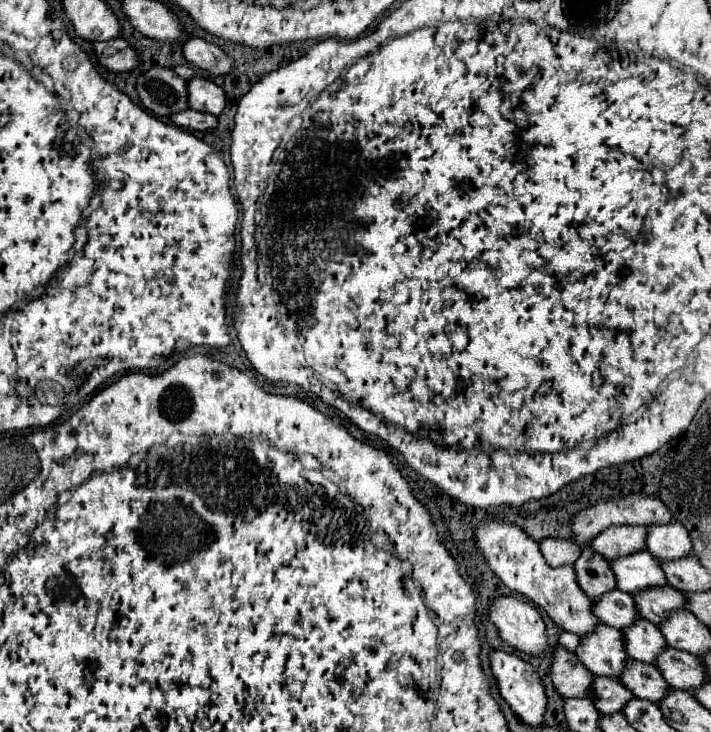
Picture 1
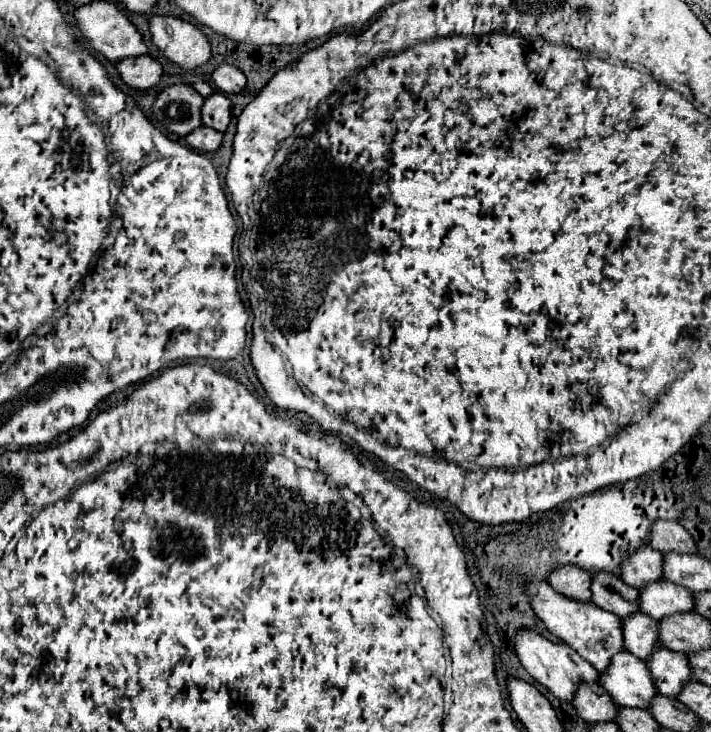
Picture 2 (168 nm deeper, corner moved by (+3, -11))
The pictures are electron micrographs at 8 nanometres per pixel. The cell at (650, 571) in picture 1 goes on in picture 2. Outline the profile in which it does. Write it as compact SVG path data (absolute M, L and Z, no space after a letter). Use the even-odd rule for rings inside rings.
M670 581L640 589L640 611L656 621L662 621L674 613L690 613L694 611L694 605L694 593Z

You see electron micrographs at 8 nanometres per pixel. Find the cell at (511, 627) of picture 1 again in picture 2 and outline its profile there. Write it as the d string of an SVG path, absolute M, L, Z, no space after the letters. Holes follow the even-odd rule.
M528 629L518 631L516 653L518 653L524 669L560 701L570 703L582 681L584 683L596 683L598 681L598 671L588 661L584 661L572 647L568 647L566 643L552 643L534 631L528 631Z

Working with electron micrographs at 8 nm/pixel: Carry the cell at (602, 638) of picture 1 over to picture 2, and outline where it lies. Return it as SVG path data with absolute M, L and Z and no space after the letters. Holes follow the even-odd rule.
M630 651L616 655L616 659L612 659L612 667L608 667L608 675L600 675L598 683L622 707L650 709L652 697L658 695L648 665L636 659Z

